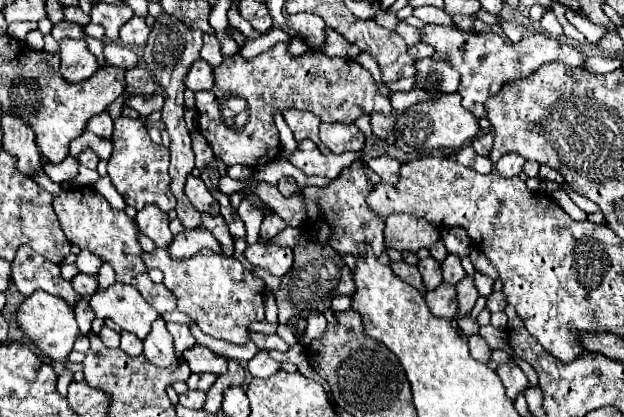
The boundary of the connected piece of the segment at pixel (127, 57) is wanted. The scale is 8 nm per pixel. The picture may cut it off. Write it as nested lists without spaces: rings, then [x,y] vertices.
[[[106,42],[104,46],[104,56],[106,56],[106,62],[112,64],[112,66],[120,66],[120,68],[134,68],[138,64],[138,54],[130,48],[124,48],[116,42]]]

